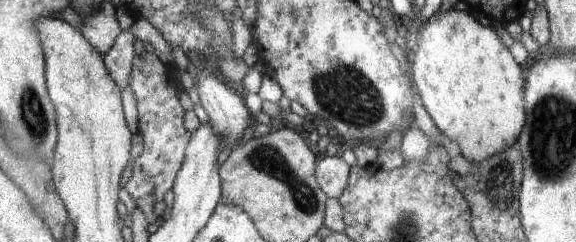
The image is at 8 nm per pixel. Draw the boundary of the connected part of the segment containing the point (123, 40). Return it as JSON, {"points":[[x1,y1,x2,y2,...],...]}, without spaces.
{"points":[[129,29,121,30,111,49,103,57,105,67,121,94,130,83,136,40]]}

